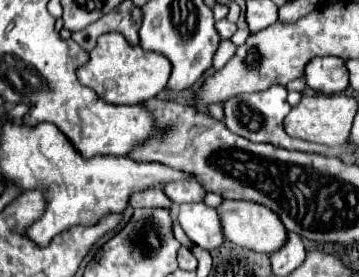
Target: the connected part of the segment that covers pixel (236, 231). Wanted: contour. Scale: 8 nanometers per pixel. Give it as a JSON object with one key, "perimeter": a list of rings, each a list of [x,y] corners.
{"perimeter":[[[225,199],[217,207],[217,213],[219,213],[219,219],[221,219],[225,239],[239,245],[239,247],[269,255],[269,253],[277,251],[287,239],[287,229],[283,227],[281,219],[271,209],[267,209],[263,205],[249,203],[249,201],[229,201],[229,199]]]}

